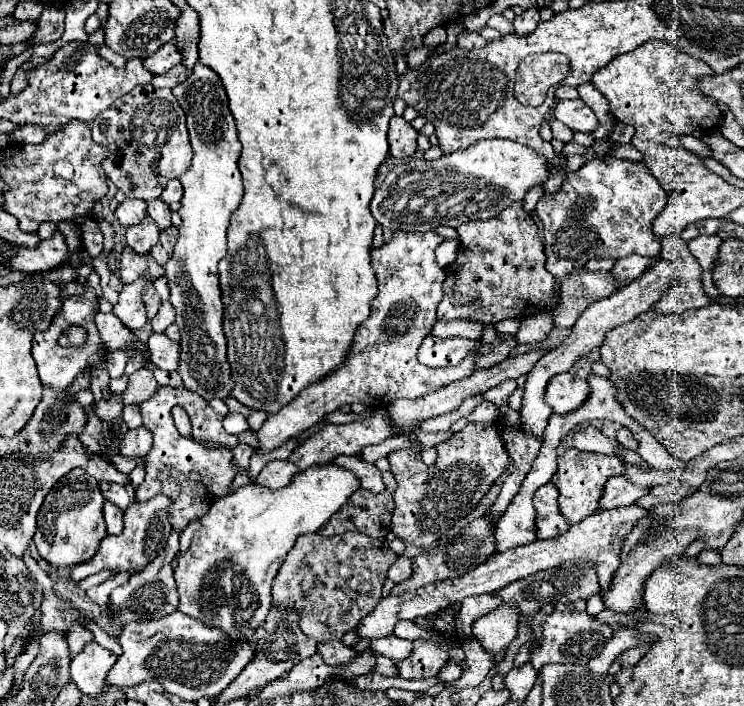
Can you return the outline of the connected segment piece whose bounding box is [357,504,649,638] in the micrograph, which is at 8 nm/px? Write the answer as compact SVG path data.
M623 506L623 508L613 508L613 510L597 510L593 514L589 514L587 518L583 518L577 524L571 524L571 528L565 534L559 534L555 538L547 538L547 540L535 540L533 544L525 544L525 546L517 546L511 548L503 554L493 554L491 558L487 558L487 562L479 564L477 568L473 568L471 572L455 578L455 580L443 580L443 582L435 582L431 586L413 590L413 592L405 592L403 596L387 596L381 598L377 608L363 618L363 622L357 626L359 636L361 638L383 638L389 636L395 628L395 624L399 620L415 620L419 616L429 616L435 614L443 608L447 608L453 602L461 602L467 596L475 596L475 594L493 594L497 590L501 590L505 584L513 582L513 580L521 580L527 578L531 574L537 574L541 570L549 570L555 566L561 566L565 562L591 562L595 564L597 570L597 578L599 578L599 586L601 586L601 594L605 594L611 588L615 570L619 568L621 560L619 560L619 550L621 544L629 530L633 528L633 524L647 516L649 510L641 510L639 506Z

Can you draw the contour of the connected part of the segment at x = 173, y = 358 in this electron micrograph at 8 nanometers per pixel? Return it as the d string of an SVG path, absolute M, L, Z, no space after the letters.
M151 334L149 340L147 340L147 348L149 348L151 360L157 368L177 370L179 342L169 340L165 334Z

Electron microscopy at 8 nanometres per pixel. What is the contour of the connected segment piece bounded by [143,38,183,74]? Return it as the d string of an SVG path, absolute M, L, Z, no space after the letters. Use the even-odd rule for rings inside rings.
M173 38L171 42L163 44L163 48L159 48L157 52L153 52L151 56L147 56L143 62L145 62L147 70L151 70L153 74L163 74L169 68L181 64L181 60L183 60L183 54L181 54L175 38Z

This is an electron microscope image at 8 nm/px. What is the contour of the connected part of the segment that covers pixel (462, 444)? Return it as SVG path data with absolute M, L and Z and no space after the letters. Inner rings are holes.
M501 420L469 422L461 432L453 434L447 442L441 442L435 446L437 462L433 466L425 466L419 450L401 448L401 450L391 452L387 458L391 464L391 472L395 474L395 480L397 480L397 490L393 494L393 498L395 498L393 524L391 524L393 534L399 540L403 540L405 544L413 544L413 546L419 546L425 550L433 542L437 542L449 528L453 528L461 518L465 518L479 504L479 500L491 490L495 480L507 470L507 466L511 462L501 432L503 432Z

